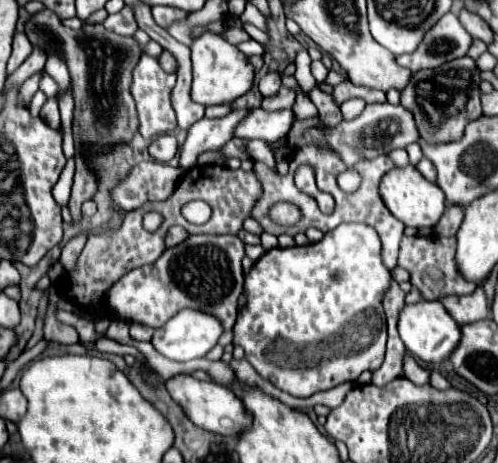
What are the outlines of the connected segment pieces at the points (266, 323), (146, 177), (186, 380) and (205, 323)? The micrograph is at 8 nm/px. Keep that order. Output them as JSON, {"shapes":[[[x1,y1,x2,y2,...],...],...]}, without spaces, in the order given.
{"shapes":[[[342,223,338,229,326,233,322,241,306,247,274,247,266,251,244,275,246,305,238,311,232,343,244,349,246,361,264,379,294,397,310,397,316,391,326,391,340,383,354,381,362,371,374,371,384,361,386,317,382,297,386,289,390,289,390,281,392,273,382,265,380,237,364,223]],[[138,163,112,191,112,199,126,211,138,209,138,205,144,205,146,201,166,201,178,187,182,173,180,167,170,167,168,163]],[[176,375,170,381,166,381,164,387,170,393,170,397,178,405,182,405,188,419,206,431,212,431,216,435,234,435,236,437,250,427,250,421,252,421,250,411,242,405,242,399,228,387,222,387,212,381,198,381,190,375]],[[182,309,152,337,158,353,172,361,190,361,204,357,222,335,222,325,216,317]]]}

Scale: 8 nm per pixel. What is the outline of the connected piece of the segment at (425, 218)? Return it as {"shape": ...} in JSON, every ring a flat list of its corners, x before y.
{"shape":[[412,165,394,167,392,171,388,171,380,183,380,195,386,207,390,209,390,213,406,227,414,227,414,229,434,227,446,209,446,199,442,189,436,183,426,181]]}

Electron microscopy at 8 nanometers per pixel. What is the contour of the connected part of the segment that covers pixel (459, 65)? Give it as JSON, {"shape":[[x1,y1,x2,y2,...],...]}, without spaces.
{"shape":[[460,57,458,61,448,61,438,69,422,69,410,77,410,83,400,93,400,101,406,109,414,113,420,137,428,143,458,141,464,127,482,117,480,107,480,69,470,57]]}

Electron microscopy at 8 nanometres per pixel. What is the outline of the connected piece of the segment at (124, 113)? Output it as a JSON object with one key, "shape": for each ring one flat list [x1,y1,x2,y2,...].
{"shape":[[42,9,24,25,24,33,30,39,34,47,40,47,48,55,58,55,66,61,70,77,76,79,74,85,74,99,76,99,76,111,74,111,74,141,76,141,76,175,72,185,72,197,68,203,68,209,72,213,74,225,80,225,82,211,80,205,86,199,92,199,96,193,96,179,90,175,88,165,82,161,80,145,94,143,96,147,108,147,118,141,128,141,136,133,138,117,134,99,130,95,130,73,134,65,138,63,138,57,142,55,142,49,134,43,132,37,120,37,110,31,106,31,102,25,96,25,96,37,82,37,80,33,66,29,60,21,60,17,50,11]]}

